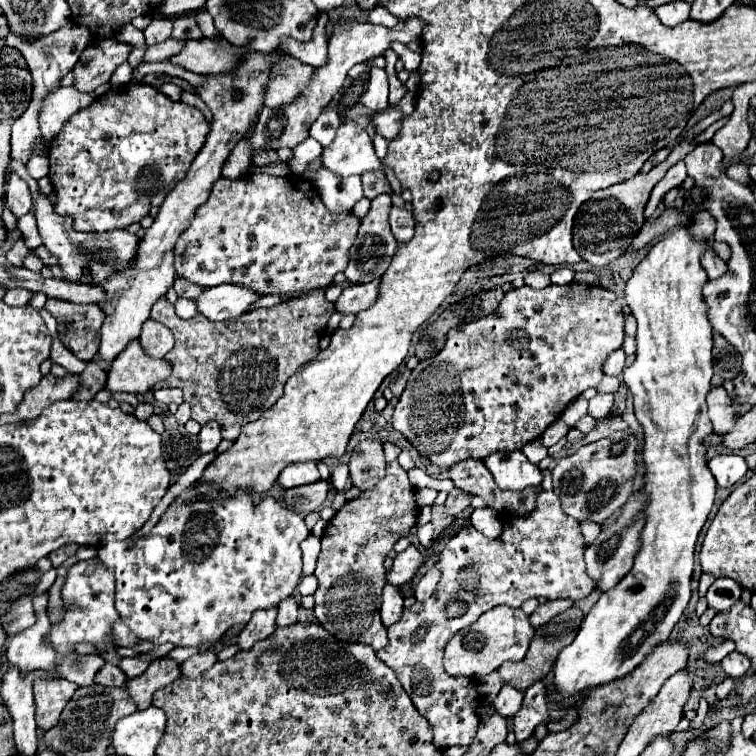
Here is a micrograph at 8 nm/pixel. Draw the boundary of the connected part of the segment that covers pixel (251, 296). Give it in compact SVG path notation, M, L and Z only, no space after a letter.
M214 286L206 288L200 298L196 298L198 312L208 320L232 320L248 312L250 304L258 298L252 290L244 290L244 286Z

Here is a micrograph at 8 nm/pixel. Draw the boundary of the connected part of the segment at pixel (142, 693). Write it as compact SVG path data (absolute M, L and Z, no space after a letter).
M160 658L154 660L142 676L132 678L126 684L126 690L130 692L130 698L136 702L138 710L144 710L152 704L152 694L176 678L180 678L180 664L170 658Z

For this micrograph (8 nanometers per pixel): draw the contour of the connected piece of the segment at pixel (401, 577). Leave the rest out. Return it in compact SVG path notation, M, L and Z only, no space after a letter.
M410 546L406 552L396 554L394 566L388 572L388 584L400 586L400 584L410 582L424 562L426 562L426 558L424 558L424 554L420 552L418 546Z

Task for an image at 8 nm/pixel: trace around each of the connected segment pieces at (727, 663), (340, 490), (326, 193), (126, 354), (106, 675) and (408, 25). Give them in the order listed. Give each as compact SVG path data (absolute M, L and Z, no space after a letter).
M730 652L722 662L720 662L722 670L732 676L732 678L742 678L744 674L750 672L750 658L740 654L740 652Z
M338 464L332 468L332 486L336 488L336 498L332 502L332 508L338 510L346 498L344 498L344 490L346 490L346 484L348 484L348 466L346 464Z
M316 170L316 182L312 182L316 192L320 194L322 202L332 212L352 210L352 206L362 198L362 182L360 178L340 178L338 174L332 174L330 170Z
M134 340L112 362L112 368L108 372L106 388L110 392L146 394L158 382L164 382L170 376L170 372L172 372L170 364L166 360L146 356L140 342Z
M106 662L106 664L96 672L94 682L96 682L96 684L102 684L102 686L124 686L126 676L124 676L124 672L122 672L116 664Z
M410 18L410 20L402 20L398 22L394 28L386 28L386 26L376 26L370 22L356 22L356 20L344 20L340 24L336 24L330 40L328 40L328 62L320 68L316 68L316 78L312 78L312 82L308 82L308 90L304 90L304 94L300 94L300 98L296 98L296 102L290 102L288 106L282 106L280 110L272 110L272 108L262 108L260 110L260 120L256 124L254 136L240 140L238 146L230 152L228 160L224 162L222 168L222 176L230 178L230 180L238 180L244 178L248 174L248 168L252 164L252 150L254 148L294 148L298 146L302 140L308 138L308 128L310 124L318 118L318 114L322 112L322 108L334 100L334 96L338 94L338 90L344 84L344 78L348 74L348 70L358 64L364 62L372 56L380 56L384 54L384 50L390 48L390 42L398 40L402 44L408 44L412 40L418 40L422 36L422 20L420 18Z

